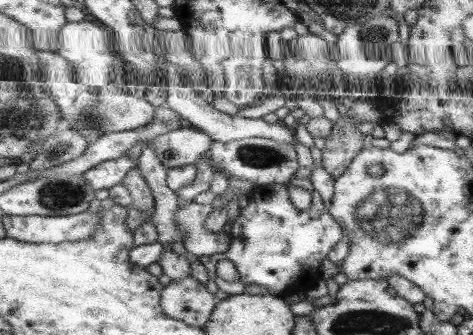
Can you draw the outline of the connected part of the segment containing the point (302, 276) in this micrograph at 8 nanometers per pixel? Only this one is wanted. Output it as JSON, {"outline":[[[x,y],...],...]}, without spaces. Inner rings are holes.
{"outline":[[[294,177],[290,185],[254,187],[248,205],[240,210],[239,217],[230,224],[230,248],[223,255],[199,257],[218,289],[229,295],[239,295],[245,293],[249,285],[259,285],[269,293],[284,295],[286,292],[303,291],[321,279],[321,261],[343,239],[343,228],[331,216],[330,209],[325,208],[323,197],[313,187],[311,179]],[[290,185],[310,192],[310,208],[300,211],[293,205],[289,195]],[[221,259],[229,259],[234,264],[239,274],[237,281],[225,281],[217,275],[217,263]]]}

